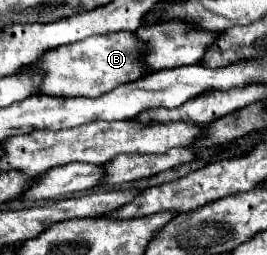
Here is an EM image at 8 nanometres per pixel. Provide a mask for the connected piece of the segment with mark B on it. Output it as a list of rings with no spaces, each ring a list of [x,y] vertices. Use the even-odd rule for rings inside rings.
[[[116,32],[110,34],[110,38],[106,36],[92,36],[80,42],[72,42],[68,46],[60,46],[56,50],[48,50],[46,54],[40,56],[38,62],[34,62],[34,66],[22,66],[20,72],[26,74],[40,74],[40,92],[48,94],[48,96],[86,96],[86,98],[98,98],[110,90],[114,90],[120,84],[138,80],[144,74],[142,68],[142,54],[138,50],[136,38],[132,36],[132,32]]]

